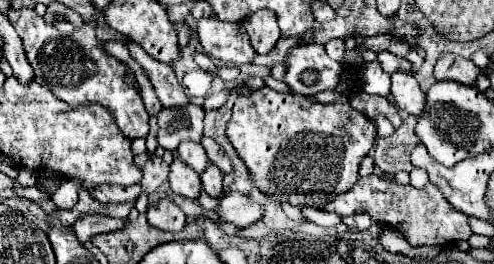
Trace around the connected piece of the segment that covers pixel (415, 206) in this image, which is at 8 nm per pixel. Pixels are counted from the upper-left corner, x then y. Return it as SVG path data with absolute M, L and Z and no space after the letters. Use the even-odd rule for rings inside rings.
M377 175L359 177L357 183L347 193L337 195L333 201L325 203L323 211L333 211L339 217L367 213L373 219L373 223L397 229L413 247L421 247L421 245L447 247L461 239L467 241L471 235L467 231L469 227L467 215L463 211L457 211L433 183L427 183L423 189L415 189L411 185L403 187L403 185L389 183ZM457 225L461 227L459 231L457 231Z

